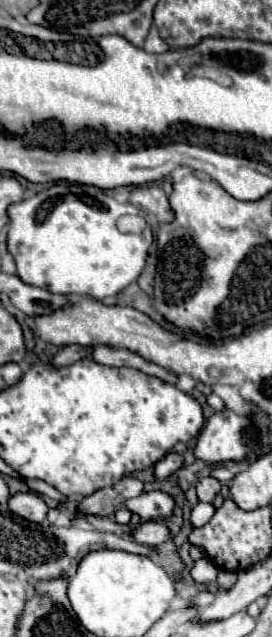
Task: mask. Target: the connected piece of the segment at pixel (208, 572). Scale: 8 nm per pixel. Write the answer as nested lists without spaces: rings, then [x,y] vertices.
[[[200,558],[196,560],[194,568],[190,570],[192,578],[196,582],[204,582],[204,584],[210,584],[212,580],[216,580],[216,574],[218,574],[218,568],[208,560],[208,558]]]

